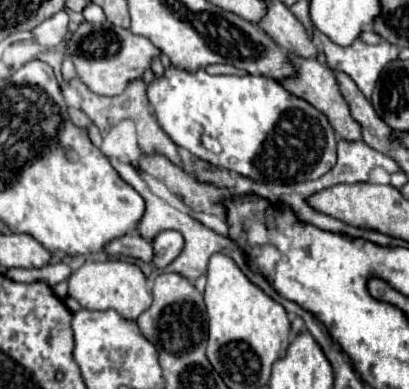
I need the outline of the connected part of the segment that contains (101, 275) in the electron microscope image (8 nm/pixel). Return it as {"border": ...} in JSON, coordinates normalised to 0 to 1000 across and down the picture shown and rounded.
{"border":[[[264,663],[264,668],[215,668],[205,674],[191,694],[176,699],[171,720],[166,720],[166,756],[176,766],[186,766],[200,792],[210,797],[284,797],[289,807],[298,807],[313,823],[333,823],[372,776],[372,751],[362,740],[357,710],[347,704],[347,694],[308,668],[293,663]]]}

